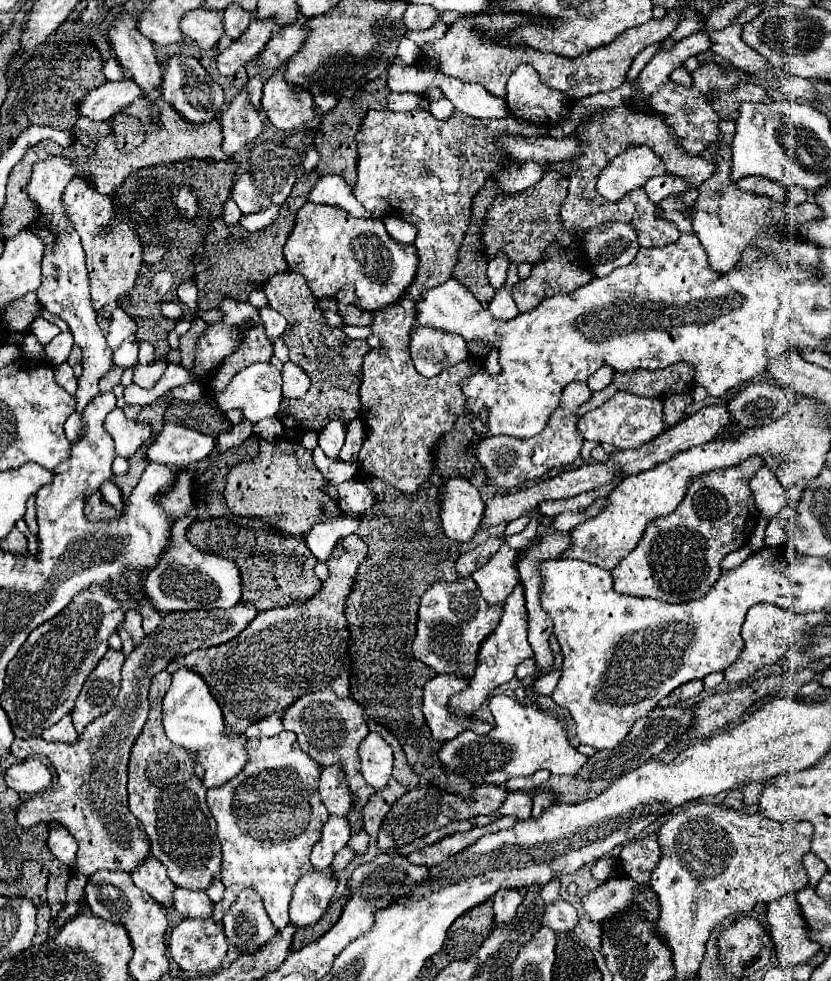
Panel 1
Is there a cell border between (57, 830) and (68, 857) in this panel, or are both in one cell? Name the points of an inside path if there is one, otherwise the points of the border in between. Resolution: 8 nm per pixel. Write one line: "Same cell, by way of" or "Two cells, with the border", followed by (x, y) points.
Same cell, by way of (67, 843)

